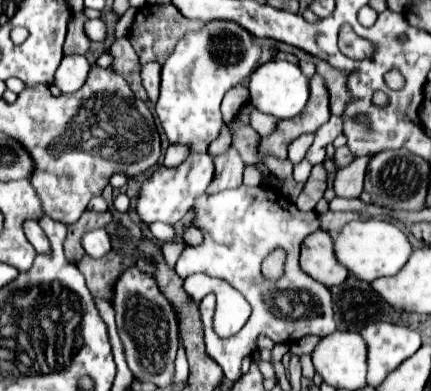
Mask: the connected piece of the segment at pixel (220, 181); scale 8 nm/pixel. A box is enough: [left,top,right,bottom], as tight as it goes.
[206,147,244,195]

